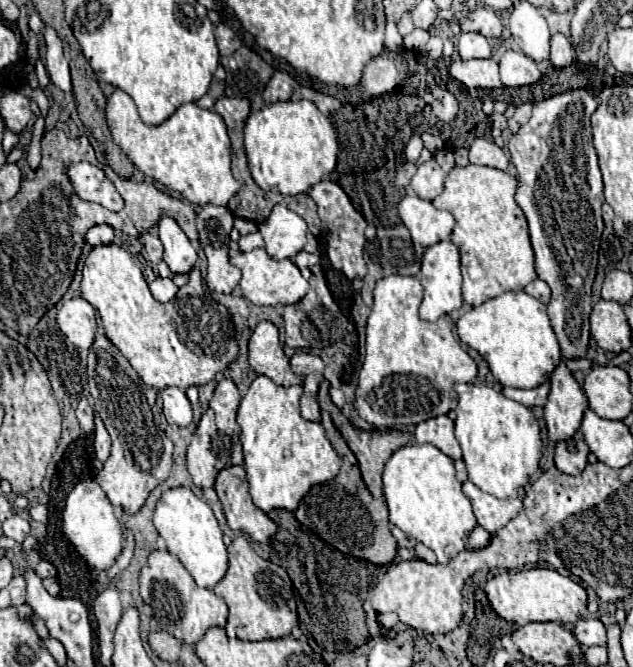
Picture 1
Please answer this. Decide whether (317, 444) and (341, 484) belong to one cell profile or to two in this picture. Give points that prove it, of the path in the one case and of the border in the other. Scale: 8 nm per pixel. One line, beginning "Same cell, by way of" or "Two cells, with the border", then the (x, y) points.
Two cells, with the border (295, 512), (304, 495), (314, 485), (334, 479), (341, 469), (340, 456), (336, 453), (330, 441), (328, 441), (321, 422)

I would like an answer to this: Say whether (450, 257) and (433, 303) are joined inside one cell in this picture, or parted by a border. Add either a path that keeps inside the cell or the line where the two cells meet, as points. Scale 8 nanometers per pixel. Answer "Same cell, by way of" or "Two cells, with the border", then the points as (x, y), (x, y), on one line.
Same cell, by way of (437, 298)

